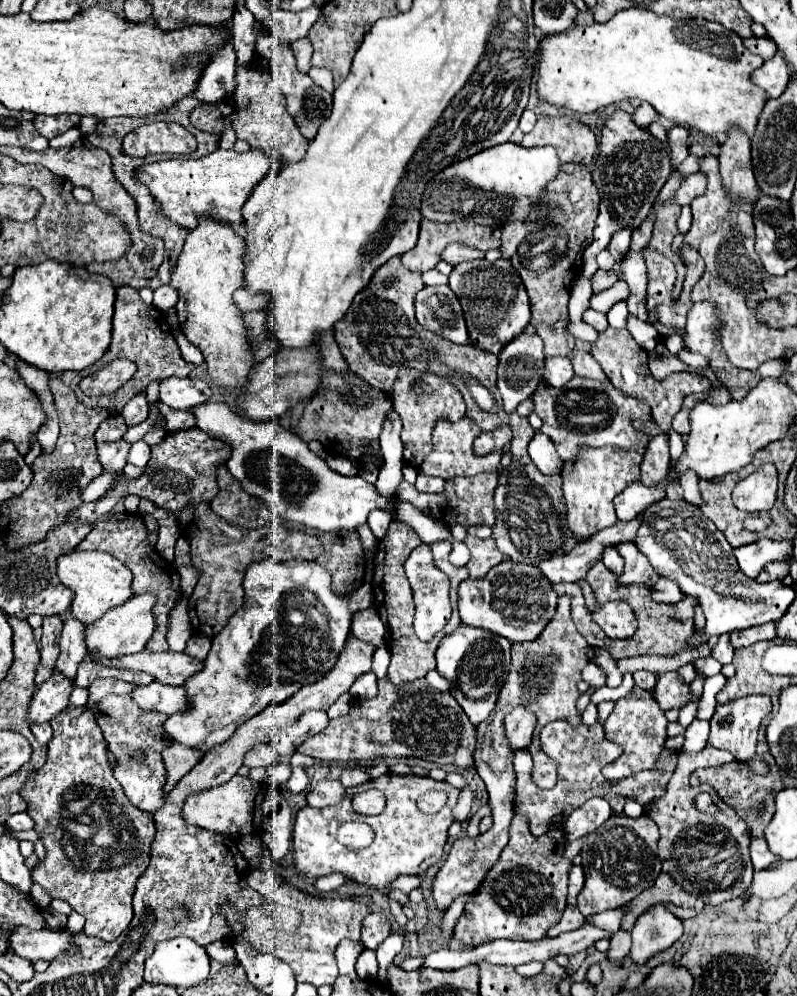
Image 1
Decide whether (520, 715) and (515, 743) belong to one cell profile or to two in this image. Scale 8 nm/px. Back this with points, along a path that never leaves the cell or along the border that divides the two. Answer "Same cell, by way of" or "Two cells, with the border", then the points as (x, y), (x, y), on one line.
Same cell, by way of (520, 734)

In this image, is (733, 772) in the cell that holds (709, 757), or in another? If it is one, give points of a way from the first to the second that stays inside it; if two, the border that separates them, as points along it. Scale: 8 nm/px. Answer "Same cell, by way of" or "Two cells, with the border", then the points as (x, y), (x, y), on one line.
Two cells, with the border (694, 787), (690, 785), (690, 776), (698, 768), (711, 768), (723, 766), (725, 764), (735, 762), (736, 760)

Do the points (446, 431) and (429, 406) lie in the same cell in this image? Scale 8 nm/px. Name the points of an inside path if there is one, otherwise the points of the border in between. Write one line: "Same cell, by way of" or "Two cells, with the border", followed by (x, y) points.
Two cells, with the border (418, 468), (425, 460), (425, 457), (432, 451), (432, 432), (437, 421), (454, 421), (466, 416)

